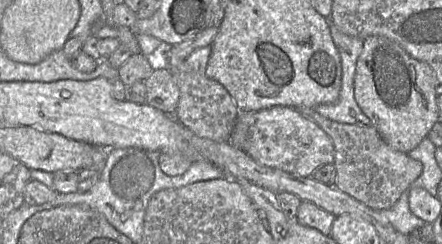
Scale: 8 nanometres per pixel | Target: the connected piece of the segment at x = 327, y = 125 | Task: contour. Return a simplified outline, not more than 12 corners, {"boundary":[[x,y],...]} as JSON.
{"boundary":[[298,111],[333,142],[334,187],[376,211],[391,208],[421,162],[372,125]]}

